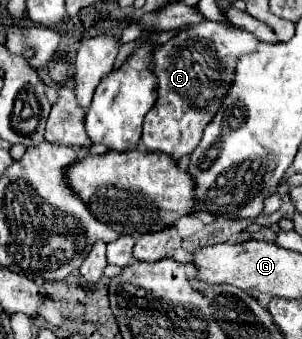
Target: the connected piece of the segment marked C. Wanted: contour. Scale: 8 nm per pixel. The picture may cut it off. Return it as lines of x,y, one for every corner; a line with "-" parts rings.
215,21
189,25
167,45
153,53
153,65
159,79
157,103
144,118
141,140
147,151
161,151
173,159
189,155
203,135
203,129
215,117
227,87
235,75
235,59
257,49
257,37
245,29
229,29

